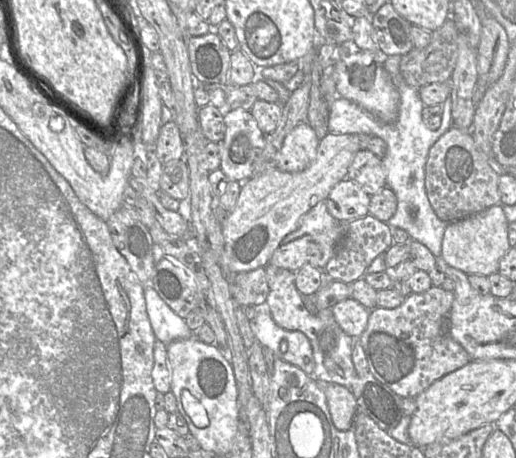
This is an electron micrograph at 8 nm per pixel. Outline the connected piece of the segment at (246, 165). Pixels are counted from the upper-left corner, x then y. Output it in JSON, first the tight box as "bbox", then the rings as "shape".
{"bbox":[217,108,265,184],"shape":[[[237,108],[227,112],[224,123],[224,136],[217,142],[220,169],[228,181],[242,184],[253,176],[253,163],[264,148],[265,135],[249,110]]]}

